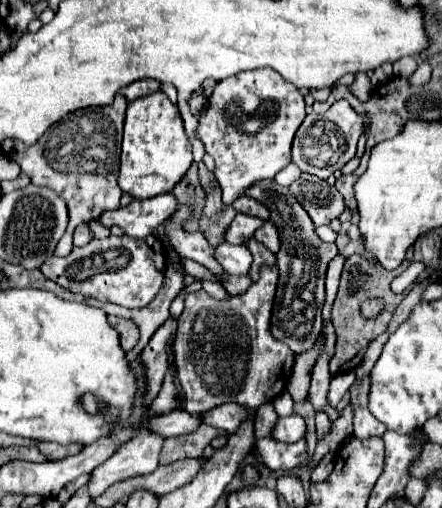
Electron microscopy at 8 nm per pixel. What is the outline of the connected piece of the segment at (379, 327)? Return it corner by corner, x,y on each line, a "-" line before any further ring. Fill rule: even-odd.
355,253
345,261
345,267
343,267
343,273
341,273
339,293
337,293
337,299
335,299
335,305
333,305
333,327
335,327
335,333
337,333
337,345
335,345
335,355
329,363
331,375
347,373
347,371
353,371
355,367
359,367
369,341
373,341
377,335
381,335
389,327
387,313
391,313
395,309
393,307
395,301
385,301
391,307
383,307
383,311
375,319
367,319
361,313
361,303
365,299
373,299
373,297
383,299
383,295
391,293
389,281
391,279
387,279
387,271
377,267
375,261
367,261
367,257
363,257
361,253
-
353,267
357,267
357,269
353,269

